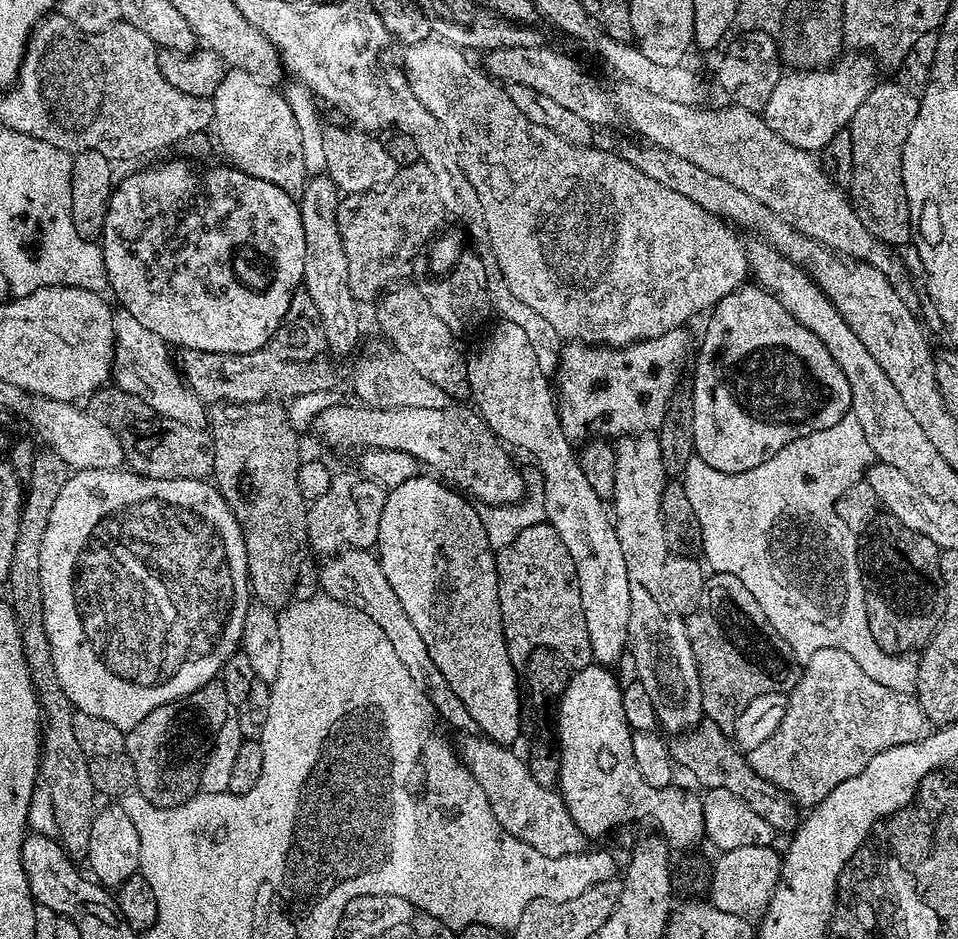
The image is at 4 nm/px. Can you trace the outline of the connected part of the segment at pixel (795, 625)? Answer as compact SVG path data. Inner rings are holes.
M849 414L844 416L840 422L834 422L834 426L815 429L810 434L800 436L794 442L782 446L782 450L778 450L778 454L774 454L774 458L766 458L766 462L762 462L762 466L754 466L754 470L723 472L714 470L714 466L706 466L706 462L702 462L698 458L693 458L683 474L682 483L688 491L690 503L694 506L694 511L698 516L698 522L701 523L699 547L702 551L704 550L703 559L706 561L707 567L713 573L734 574L734 578L739 578L742 586L746 586L746 590L750 590L750 594L754 594L758 606L762 606L762 614L766 614L766 618L770 618L770 626L774 626L774 630L778 630L778 634L782 638L786 638L786 642L790 642L790 650L794 650L796 656L807 658L818 650L827 648L846 650L846 654L850 654L850 658L854 658L854 662L858 662L858 666L862 666L862 670L866 670L866 674L870 674L870 678L874 678L874 682L882 682L882 686L890 686L890 690L898 690L902 694L910 696L916 691L917 661L907 655L891 656L886 650L882 650L882 646L878 646L878 642L874 642L874 634L870 634L868 607L864 597L866 576L862 571L858 536L856 540L855 534L852 533L855 531L846 522L842 522L836 513L836 499L844 493L844 489L865 479L866 473L873 463L874 457L870 450L870 442L866 442L866 434L862 431L862 425L858 423L858 418Z

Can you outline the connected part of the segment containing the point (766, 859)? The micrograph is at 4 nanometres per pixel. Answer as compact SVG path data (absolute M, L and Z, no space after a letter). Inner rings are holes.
M738 846L738 850L730 850L729 852L723 853L719 858L720 861L715 861L712 870L712 891L710 893L710 903L714 905L718 910L726 910L726 914L734 914L738 918L747 920L749 922L755 921L757 918L763 917L764 912L770 906L770 902L774 898L776 893L776 887L780 885L780 869L782 867L782 856L778 851L775 852L775 847L772 846Z

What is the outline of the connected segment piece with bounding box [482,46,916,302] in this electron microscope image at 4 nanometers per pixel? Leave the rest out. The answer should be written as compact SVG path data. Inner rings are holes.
M506 46L505 48L489 48L483 53L482 67L493 80L503 82L505 85L517 84L518 86L530 86L530 90L538 90L538 94L547 94L558 106L565 110L571 110L573 114L579 114L588 124L599 126L608 124L612 120L612 112L617 112L630 127L636 128L635 135L641 141L654 144L662 150L670 150L678 154L678 158L686 158L686 162L694 162L694 166L702 166L702 170L710 170L710 174L718 174L730 186L738 186L738 190L746 190L750 198L758 198L762 206L774 210L778 218L790 222L790 226L799 228L800 232L817 240L824 248L831 248L833 252L854 260L860 260L863 264L874 266L886 274L886 278L896 289L903 300L915 301L916 292L908 281L909 269L899 255L895 256L893 249L884 244L858 218L852 201L846 195L845 189L837 185L836 181L824 171L821 161L811 152L804 152L796 148L790 142L778 138L774 130L764 121L760 112L751 112L742 106L729 103L728 108L708 108L709 106L697 106L695 104L683 104L682 102L669 102L659 94L650 94L650 90L638 90L630 82L620 80L616 84L603 84L595 80L584 68L579 68L570 57L562 52L551 52L545 46Z

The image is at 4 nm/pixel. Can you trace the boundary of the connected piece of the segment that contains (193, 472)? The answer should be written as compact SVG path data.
M153 419L143 425L141 436L126 444L126 464L139 476L155 480L204 480L214 470L214 446L204 428L186 426L177 420Z

